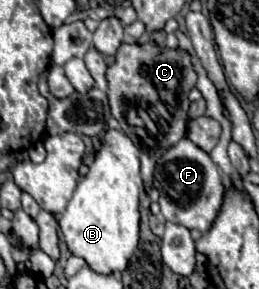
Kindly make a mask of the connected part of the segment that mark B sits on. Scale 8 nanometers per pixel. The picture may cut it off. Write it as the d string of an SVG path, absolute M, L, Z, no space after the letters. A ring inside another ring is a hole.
M108 128L102 138L102 148L96 150L96 158L88 166L88 174L78 182L68 208L58 222L70 252L82 256L94 272L122 272L137 250L140 190L142 178L136 144L122 130Z

